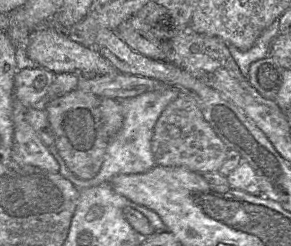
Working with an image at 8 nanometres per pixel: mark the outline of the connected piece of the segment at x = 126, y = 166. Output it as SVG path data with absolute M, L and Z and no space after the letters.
M165 87L160 90L143 93L136 97L120 100L119 103L123 115L122 127L119 132L110 139L102 166L99 172L91 179L83 180L77 178L67 168L57 149L48 146L51 154L55 157L60 166L58 173L70 181L78 190L81 190L98 186L102 183L109 183L115 175L141 174L149 171L155 166L155 160L151 148L155 124L162 112L178 97L179 94L180 92L178 89Z

